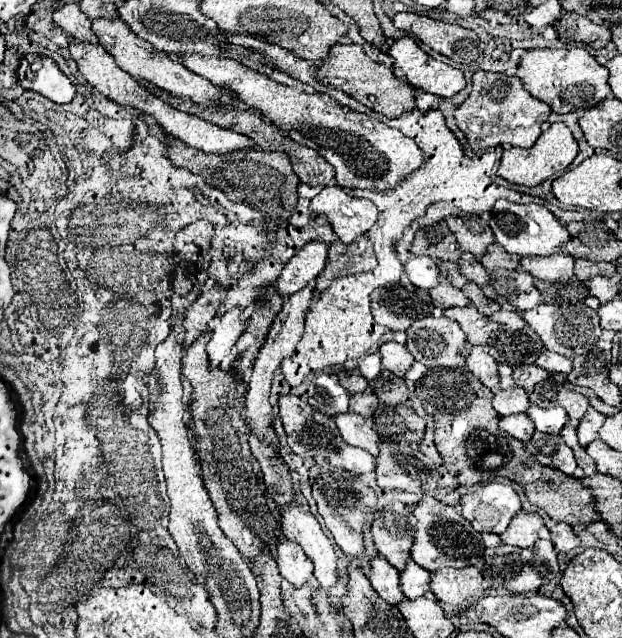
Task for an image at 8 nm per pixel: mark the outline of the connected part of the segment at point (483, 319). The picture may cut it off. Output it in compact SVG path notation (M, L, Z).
M465 306L465 308L449 308L445 310L447 318L453 318L459 322L461 330L467 334L467 340L475 346L485 346L489 336L495 332L497 324L491 322L487 316L479 314L475 306Z

